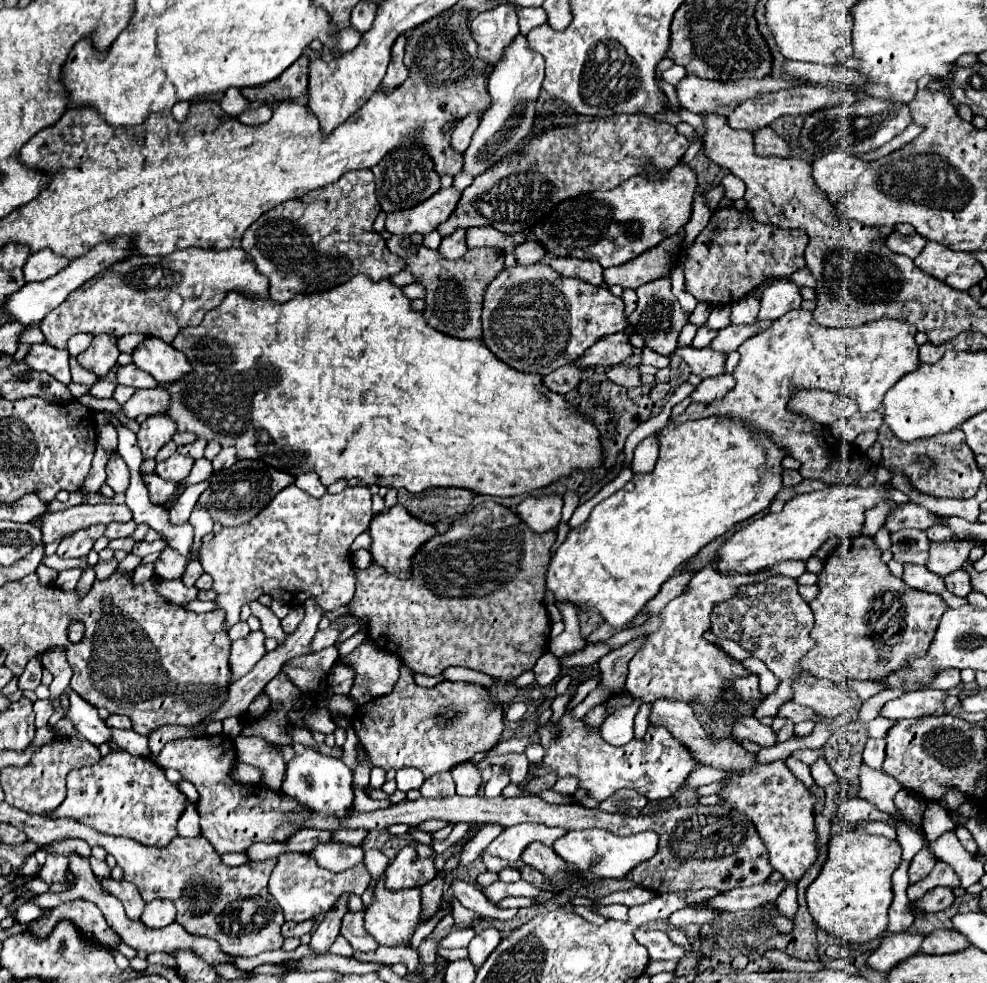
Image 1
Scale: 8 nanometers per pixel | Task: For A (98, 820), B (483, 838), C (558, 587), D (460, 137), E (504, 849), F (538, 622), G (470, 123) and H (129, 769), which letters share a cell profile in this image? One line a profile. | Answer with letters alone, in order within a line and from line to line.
A H
B
C
D G
E
F

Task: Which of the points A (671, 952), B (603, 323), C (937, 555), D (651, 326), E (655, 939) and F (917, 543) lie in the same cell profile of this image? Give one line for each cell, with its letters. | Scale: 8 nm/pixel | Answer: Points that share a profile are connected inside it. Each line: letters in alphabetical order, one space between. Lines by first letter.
A E
B
C
D
F

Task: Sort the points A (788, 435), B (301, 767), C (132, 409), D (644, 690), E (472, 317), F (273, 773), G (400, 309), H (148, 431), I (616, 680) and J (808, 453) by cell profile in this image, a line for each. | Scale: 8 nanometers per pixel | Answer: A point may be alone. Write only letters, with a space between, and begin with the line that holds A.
A J
B
C
D
E
F
G
H
I

